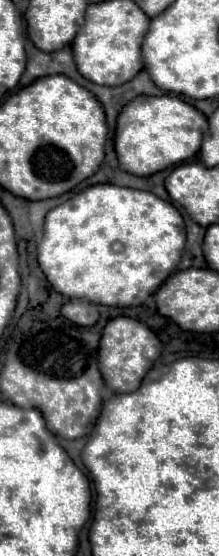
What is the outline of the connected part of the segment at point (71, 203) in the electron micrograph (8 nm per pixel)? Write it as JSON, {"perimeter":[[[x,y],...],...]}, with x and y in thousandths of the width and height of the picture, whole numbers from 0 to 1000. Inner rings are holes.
{"perimeter":[[[438,331],[210,385],[174,471],[247,522],[475,550],[639,550],[795,486],[849,435],[822,381],[694,345]]]}

